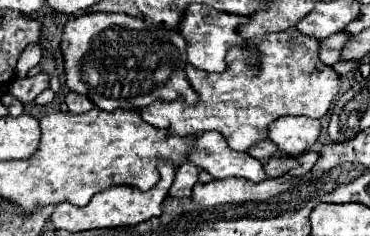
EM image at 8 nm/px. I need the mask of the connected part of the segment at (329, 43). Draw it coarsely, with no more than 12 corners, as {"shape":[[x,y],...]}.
{"shape":[[342,31],[320,41],[320,59],[334,65],[352,35]]}

